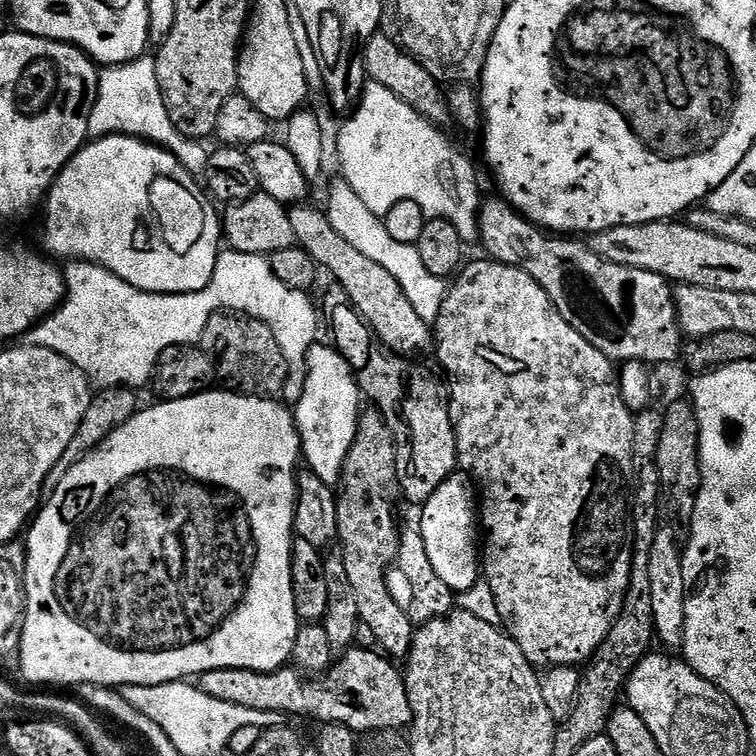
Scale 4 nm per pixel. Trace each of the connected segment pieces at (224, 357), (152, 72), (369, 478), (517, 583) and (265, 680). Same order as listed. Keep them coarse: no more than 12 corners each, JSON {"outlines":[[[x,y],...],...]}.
{"outlines":[[[221,310],[198,344],[227,391],[276,398],[288,382],[266,322]],[[156,61],[100,72],[89,137],[137,136],[190,174],[205,145],[170,122]],[[361,411],[336,492],[338,548],[381,653],[407,657],[390,598],[396,443]],[[465,263],[434,352],[482,576],[563,722],[638,525],[618,368]],[[353,646],[319,678],[219,668],[198,686],[246,710],[355,734],[412,722],[399,667]]]}

